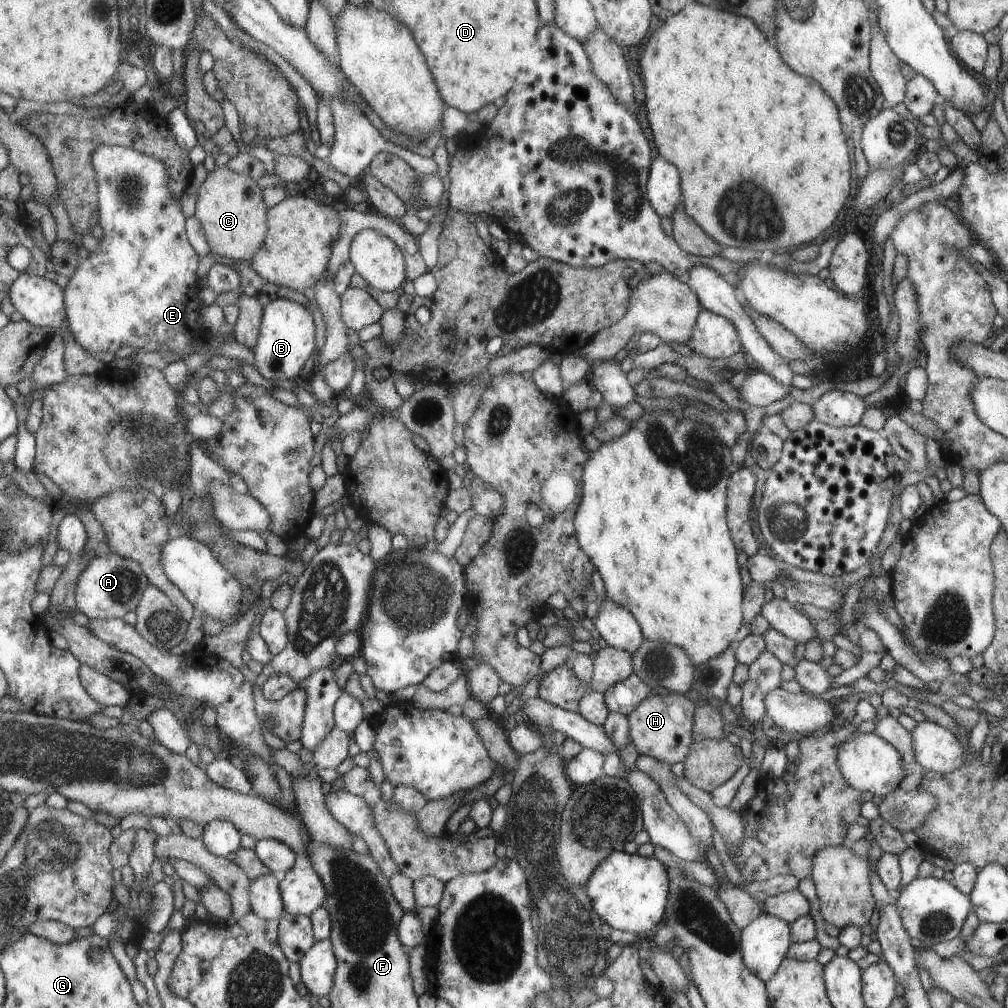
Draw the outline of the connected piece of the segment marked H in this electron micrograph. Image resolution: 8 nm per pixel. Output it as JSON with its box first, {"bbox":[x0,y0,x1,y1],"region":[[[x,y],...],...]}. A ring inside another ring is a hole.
{"bbox":[628,693,694,766],"region":[[[668,693],[666,696],[650,694],[628,716],[629,737],[637,754],[655,758],[669,766],[683,761],[693,742],[694,704],[684,695]]]}

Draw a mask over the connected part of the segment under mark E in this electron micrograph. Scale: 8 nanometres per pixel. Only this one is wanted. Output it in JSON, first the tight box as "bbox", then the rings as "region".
{"bbox":[65,145,209,360],"region":[[[101,145],[94,152],[93,162],[96,177],[98,180],[98,195],[100,205],[100,226],[103,228],[103,236],[99,240],[99,246],[90,252],[90,255],[84,259],[79,265],[75,274],[69,279],[65,288],[67,320],[70,330],[73,332],[76,341],[82,344],[89,352],[100,356],[100,352],[111,352],[119,350],[121,346],[130,346],[131,348],[142,348],[147,351],[157,351],[166,355],[170,350],[181,354],[181,360],[189,354],[193,354],[196,345],[201,342],[208,341],[209,330],[205,330],[200,319],[202,318],[202,310],[204,304],[199,299],[199,260],[200,254],[191,244],[189,235],[187,234],[187,216],[181,211],[181,202],[174,197],[170,183],[172,176],[166,167],[166,164],[156,156],[148,155],[143,151],[136,151],[134,148],[123,145]]]}

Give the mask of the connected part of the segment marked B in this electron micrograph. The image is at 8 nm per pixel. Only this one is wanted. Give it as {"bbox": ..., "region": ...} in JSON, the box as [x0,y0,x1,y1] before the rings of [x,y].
{"bbox":[253,298,315,380],"region":[[[276,298],[264,306],[261,334],[253,348],[258,372],[267,380],[294,380],[315,352],[315,318],[307,306]]]}

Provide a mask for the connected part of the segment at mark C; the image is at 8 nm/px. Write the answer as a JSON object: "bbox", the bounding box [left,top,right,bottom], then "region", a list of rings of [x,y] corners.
{"bbox":[195,164,270,262],"region":[[[229,164],[214,167],[208,173],[205,182],[200,186],[197,194],[195,214],[201,220],[206,230],[208,243],[212,252],[235,260],[248,260],[251,262],[253,255],[261,248],[269,230],[268,212],[270,208],[264,199],[264,190],[254,178],[235,172]]]}

